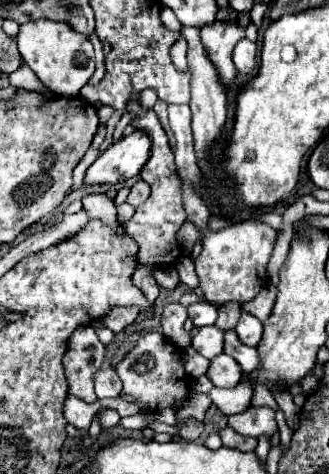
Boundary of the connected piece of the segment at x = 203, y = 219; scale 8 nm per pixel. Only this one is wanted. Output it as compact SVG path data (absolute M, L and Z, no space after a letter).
M188 182L182 186L182 196L184 196L184 208L188 214L188 220L200 230L202 236L202 254L194 260L198 278L200 278L200 288L204 296L210 302L248 302L252 300L262 286L266 284L266 266L272 254L272 242L276 240L278 232L258 220L246 220L236 226L230 226L220 232L208 230L208 220L210 220L210 210L208 206L194 194Z

